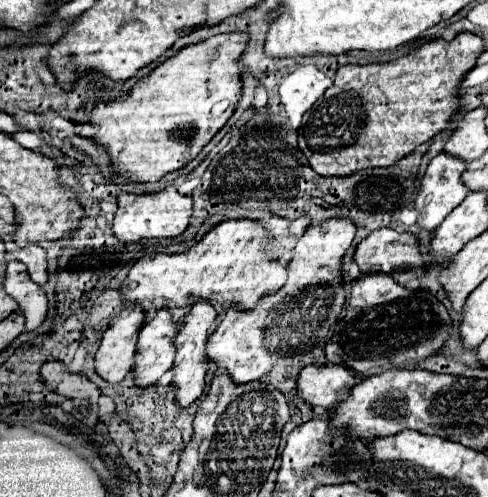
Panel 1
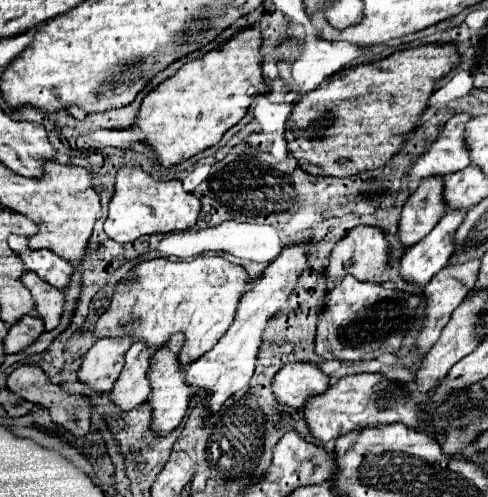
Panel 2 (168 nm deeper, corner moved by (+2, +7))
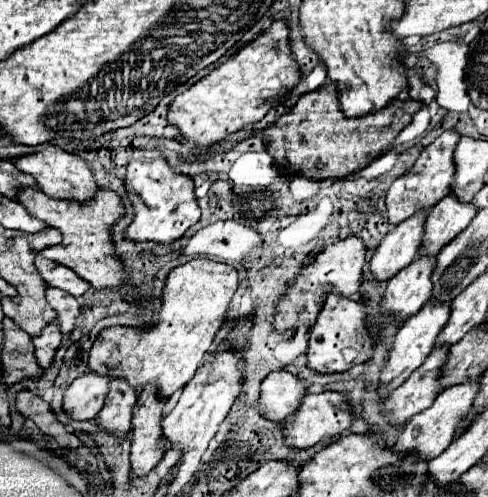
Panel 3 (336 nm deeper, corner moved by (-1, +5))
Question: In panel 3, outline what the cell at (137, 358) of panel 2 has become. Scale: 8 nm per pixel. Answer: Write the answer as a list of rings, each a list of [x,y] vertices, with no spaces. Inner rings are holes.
[[[111,379],[105,405],[97,415],[97,425],[109,435],[125,437],[131,431],[131,407],[135,405],[137,393],[123,379]]]

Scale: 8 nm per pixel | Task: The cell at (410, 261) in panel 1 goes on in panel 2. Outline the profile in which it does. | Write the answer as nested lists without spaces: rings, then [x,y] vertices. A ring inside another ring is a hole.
[[[354,227],[330,253],[330,261],[326,265],[326,275],[336,281],[344,275],[354,275],[358,281],[372,281],[376,275],[384,273],[388,267],[390,245],[386,233],[380,227]]]

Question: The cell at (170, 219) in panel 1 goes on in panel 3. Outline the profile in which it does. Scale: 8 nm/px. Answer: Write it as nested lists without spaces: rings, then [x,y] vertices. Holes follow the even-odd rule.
[[[137,149],[133,153],[133,159],[129,161],[127,165],[127,177],[125,177],[125,189],[127,189],[127,197],[129,201],[133,203],[133,209],[135,209],[135,219],[133,223],[127,227],[127,237],[133,239],[133,241],[155,241],[155,243],[173,243],[175,239],[183,237],[185,231],[195,225],[201,217],[201,209],[197,205],[197,199],[195,199],[195,185],[193,185],[193,179],[187,177],[187,175],[179,175],[175,173],[169,165],[167,165],[167,159],[159,153],[159,151],[141,151]]]

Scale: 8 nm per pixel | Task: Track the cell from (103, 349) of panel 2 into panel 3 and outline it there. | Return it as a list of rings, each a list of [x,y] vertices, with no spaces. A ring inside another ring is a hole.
[[[87,371],[85,375],[77,377],[65,391],[63,411],[75,421],[95,419],[95,415],[103,407],[105,395],[109,391],[109,383],[111,377],[95,375],[93,371]]]

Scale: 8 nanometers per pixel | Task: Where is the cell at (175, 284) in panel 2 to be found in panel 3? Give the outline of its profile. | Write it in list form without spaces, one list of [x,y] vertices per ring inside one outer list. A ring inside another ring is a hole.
[[[193,259],[181,267],[175,267],[165,283],[163,289],[163,305],[161,305],[161,321],[157,327],[141,331],[141,329],[129,329],[129,327],[109,327],[105,329],[99,339],[95,341],[91,355],[89,355],[89,371],[95,371],[99,375],[109,375],[117,379],[125,379],[137,393],[143,391],[147,385],[155,385],[157,395],[161,399],[169,399],[175,391],[183,389],[189,379],[193,379],[197,367],[201,365],[205,353],[209,351],[217,331],[225,323],[227,305],[237,291],[237,271],[231,265],[217,263],[211,259]]]

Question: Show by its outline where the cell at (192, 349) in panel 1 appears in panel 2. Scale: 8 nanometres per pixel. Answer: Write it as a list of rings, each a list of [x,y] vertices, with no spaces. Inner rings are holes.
[[[174,333],[166,345],[162,345],[154,357],[152,357],[152,369],[150,369],[150,381],[152,381],[152,393],[148,397],[148,403],[154,411],[154,427],[156,433],[170,433],[176,429],[182,421],[182,417],[188,411],[188,403],[192,397],[192,385],[184,381],[184,369],[178,361],[180,347],[184,345],[184,333]]]

